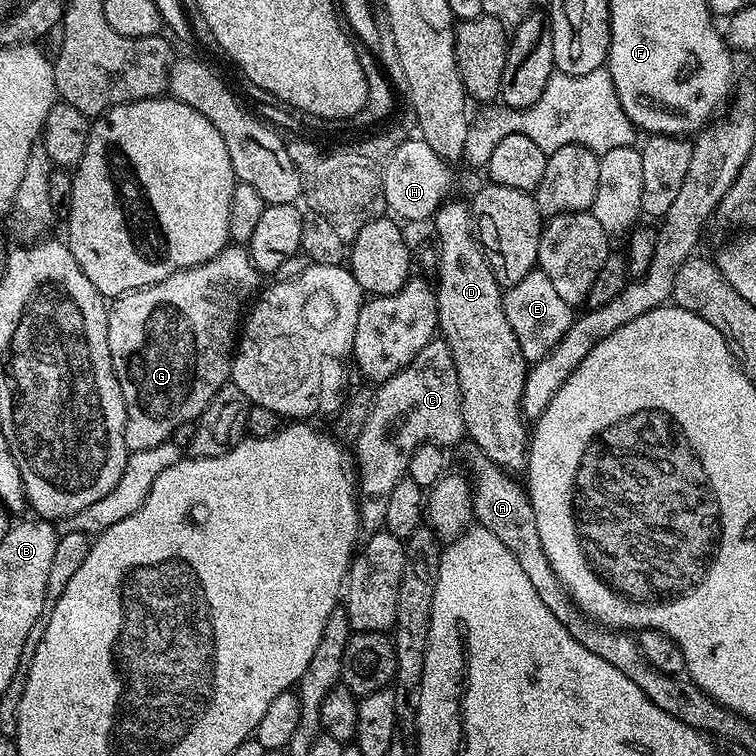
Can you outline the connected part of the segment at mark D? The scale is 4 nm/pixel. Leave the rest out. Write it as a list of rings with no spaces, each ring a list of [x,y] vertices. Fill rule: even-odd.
[[[448,198],[437,209],[434,215],[436,222],[436,248],[434,247],[434,269],[436,268],[436,280],[434,279],[434,291],[436,293],[436,323],[438,332],[442,339],[450,346],[450,354],[454,354],[454,366],[458,370],[458,386],[460,387],[460,401],[462,402],[462,418],[464,419],[464,431],[467,439],[477,444],[479,451],[487,460],[492,460],[499,468],[503,468],[509,474],[523,473],[528,467],[528,445],[530,443],[530,432],[526,425],[525,417],[520,410],[520,399],[524,389],[524,380],[528,377],[530,367],[529,361],[525,360],[522,350],[518,346],[518,338],[514,338],[514,330],[510,330],[510,322],[506,322],[506,310],[504,309],[504,292],[500,284],[494,278],[490,270],[488,260],[484,257],[484,249],[480,247],[477,237],[474,235],[474,221],[467,203],[460,200]]]

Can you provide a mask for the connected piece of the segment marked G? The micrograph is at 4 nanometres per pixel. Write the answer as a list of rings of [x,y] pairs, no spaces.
[[[229,246],[198,266],[170,274],[170,278],[135,292],[125,292],[111,301],[108,345],[126,406],[124,441],[129,452],[150,450],[150,446],[170,440],[182,422],[195,421],[206,410],[210,398],[218,394],[223,384],[229,383],[242,313],[249,303],[248,295],[261,287],[260,280],[262,273],[252,265],[247,251],[240,246]]]

